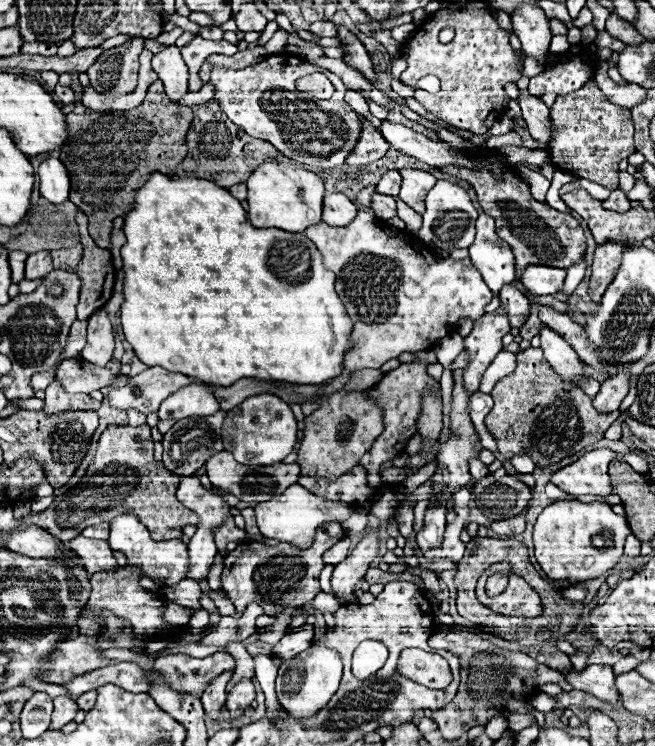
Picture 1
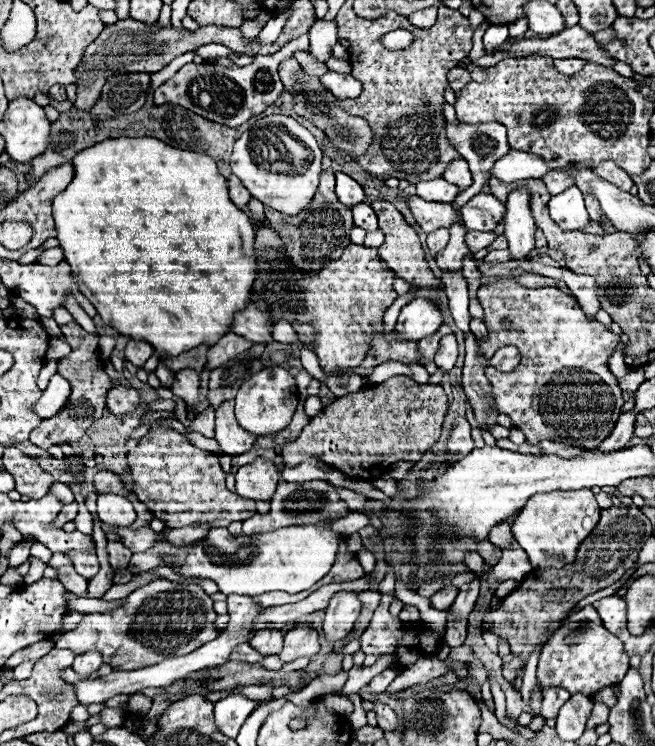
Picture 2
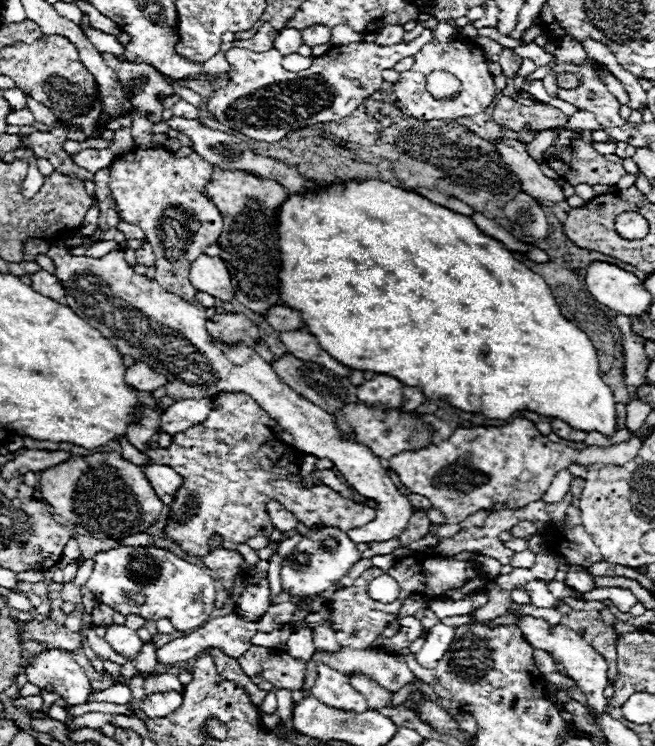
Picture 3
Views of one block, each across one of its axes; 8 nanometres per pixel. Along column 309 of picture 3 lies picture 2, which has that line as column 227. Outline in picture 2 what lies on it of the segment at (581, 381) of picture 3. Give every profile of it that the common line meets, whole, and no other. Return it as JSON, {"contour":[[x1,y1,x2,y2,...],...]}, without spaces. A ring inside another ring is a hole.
{"contour":[[142,136,142,138,110,138,110,140,104,140,104,142,98,142,98,144,90,146,90,148,86,148,86,150,80,150,80,152,74,156,72,164,74,164,74,178,72,178,72,182,66,186,66,190,62,190,62,192,52,200,52,214,54,214,54,226,56,226,56,240,58,240,58,244,60,244,62,252,64,252,64,262,68,262,70,268,72,268,72,278,74,278,74,282,78,284,78,290,96,306,96,310,98,310,98,314,102,316,102,320,104,320,108,326,116,328,120,334,126,334,126,336,132,336,132,338,150,342,158,354,182,354,182,352,192,350,194,346,200,346,200,344,210,344,210,346,212,346,212,344,216,344,216,340,218,340,224,332,230,332,228,328,230,328,230,324,232,324,232,320,234,320,234,312,246,308,246,304,248,304,248,298,250,298,250,282,254,282,254,274,256,274,256,270,254,270,254,228,252,228,252,222,250,222,250,218,246,216,246,212,242,212,240,208,236,208,236,206,230,202,226,178,222,178,222,174,218,172,216,162,214,162,210,156,206,156,206,154,198,154,198,152,192,152,192,150,172,148,172,146,160,142,160,140,152,138,152,136]]}

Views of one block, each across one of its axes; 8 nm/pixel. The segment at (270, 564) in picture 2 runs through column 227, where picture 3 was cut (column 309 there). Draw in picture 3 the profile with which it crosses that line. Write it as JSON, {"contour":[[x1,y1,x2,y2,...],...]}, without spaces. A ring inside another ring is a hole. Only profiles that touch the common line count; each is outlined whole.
{"contour":[[328,526,328,528,320,528,320,530,308,530,308,528,302,528,302,542,296,546,296,550,288,556,288,560,284,562,282,570,280,570,280,582,282,582,282,588,284,590,292,590,292,594,296,596,310,596,310,594,320,594,324,590,328,590,330,586,338,584,338,580,342,576,348,574,348,570,358,562,358,560,364,558,371,558,375,555,391,554,396,548,401,546,399,538,395,538,386,542,373,542,370,548,365,551,365,554,358,552,356,544,350,542,350,538,334,528,334,526],[332,538,336,542,336,548,328,548,324,546,324,540],[298,556,304,556,306,560,300,564,296,558]]}

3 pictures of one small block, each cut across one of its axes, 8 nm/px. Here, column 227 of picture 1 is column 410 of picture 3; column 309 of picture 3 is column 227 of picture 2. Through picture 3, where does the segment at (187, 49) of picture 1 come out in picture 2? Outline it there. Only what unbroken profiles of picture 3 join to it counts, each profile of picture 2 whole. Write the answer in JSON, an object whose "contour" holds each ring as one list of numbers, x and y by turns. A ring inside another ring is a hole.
{"contour":[[300,36,292,42,288,42,286,46,282,46,276,54,270,56,256,56,254,62,250,66,234,66,234,68,224,68,224,66,216,66,216,64,186,64,182,66,172,80,164,82,162,86,156,88,154,92,154,102,162,104,162,102,174,102,180,104,208,120,214,120,216,124,224,124,224,126,240,126,244,122,248,122,252,116,262,114,268,106,272,106,278,96,284,92,284,86,280,82,278,76,278,66,282,60,286,58,294,58,294,54,298,50,308,52,308,36]]}

